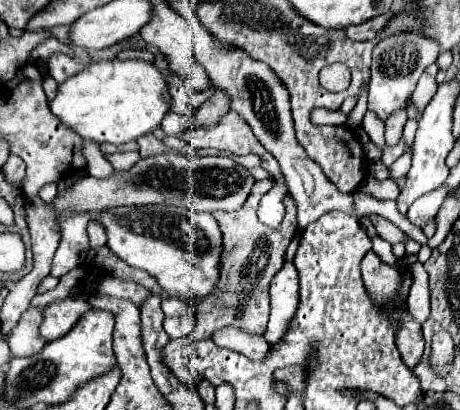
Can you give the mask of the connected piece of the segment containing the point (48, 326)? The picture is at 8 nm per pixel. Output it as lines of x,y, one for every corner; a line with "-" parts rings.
65,298
65,300
49,304
45,308
41,336
49,338
49,340
57,340
57,338
65,336
79,322
79,318
89,310
93,310
93,306
81,298
77,298
77,300

